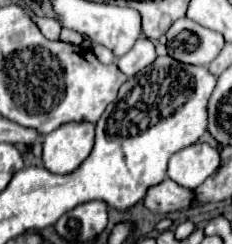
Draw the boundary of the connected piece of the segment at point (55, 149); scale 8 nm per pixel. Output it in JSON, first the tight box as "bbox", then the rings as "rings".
{"bbox":[43,123,95,173],"rings":[[[67,123],[43,141],[43,165],[51,173],[73,173],[91,153],[95,127],[89,123]]]}

